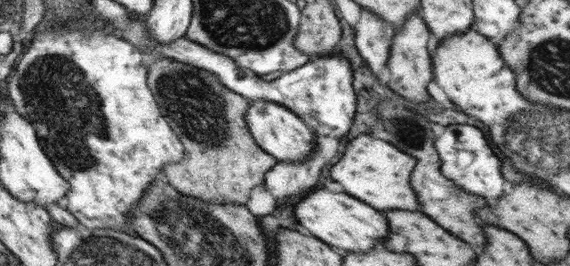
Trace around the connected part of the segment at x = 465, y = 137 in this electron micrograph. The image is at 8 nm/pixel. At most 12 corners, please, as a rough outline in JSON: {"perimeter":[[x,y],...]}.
{"perimeter":[[453,124],[435,140],[441,171],[494,204],[512,183],[481,129]]}

